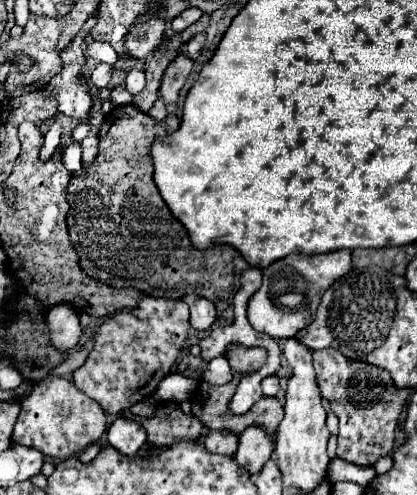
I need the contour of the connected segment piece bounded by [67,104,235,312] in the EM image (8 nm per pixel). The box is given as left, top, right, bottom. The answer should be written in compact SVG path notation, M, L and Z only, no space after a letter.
M125 104L115 108L105 116L103 126L99 130L99 154L89 170L81 170L71 176L67 188L67 202L71 204L71 212L67 214L67 226L75 250L79 252L81 270L105 284L115 288L137 288L149 296L157 298L183 298L191 292L213 300L219 312L229 306L233 288L235 288L235 272L233 272L233 256L235 250L227 244L217 244L207 250L193 248L187 230L183 224L171 214L169 206L161 200L161 194L153 182L153 164L151 164L151 146L155 140L165 138L179 126L179 119L171 120L171 126L165 121L155 120L149 114L141 112L133 104Z

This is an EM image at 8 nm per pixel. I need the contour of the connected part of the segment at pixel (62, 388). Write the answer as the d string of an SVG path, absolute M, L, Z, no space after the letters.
M49 378L33 386L27 398L21 400L21 414L13 430L13 442L39 448L45 456L67 460L77 456L83 448L97 442L107 428L103 408L89 396L83 396L71 380Z

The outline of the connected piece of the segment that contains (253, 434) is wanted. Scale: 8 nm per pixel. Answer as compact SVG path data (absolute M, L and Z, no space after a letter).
M253 424L239 436L239 448L235 452L235 458L251 474L257 474L259 468L263 468L263 464L271 458L273 450L275 450L273 434L267 432L263 426Z

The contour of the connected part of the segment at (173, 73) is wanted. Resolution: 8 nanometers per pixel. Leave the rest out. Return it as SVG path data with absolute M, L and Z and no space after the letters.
M179 54L167 68L167 72L163 74L163 84L161 84L161 98L165 100L165 104L177 104L177 98L179 98L179 90L183 88L189 72L193 68L193 62Z

